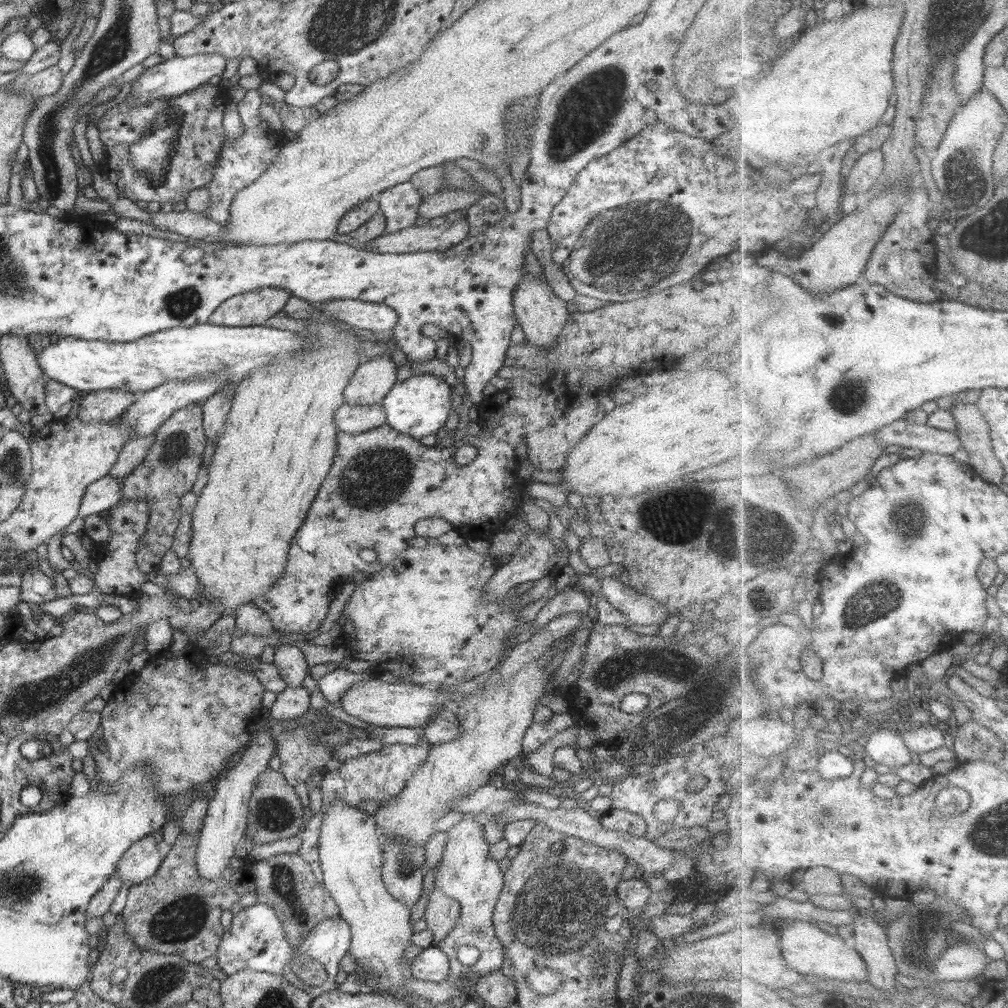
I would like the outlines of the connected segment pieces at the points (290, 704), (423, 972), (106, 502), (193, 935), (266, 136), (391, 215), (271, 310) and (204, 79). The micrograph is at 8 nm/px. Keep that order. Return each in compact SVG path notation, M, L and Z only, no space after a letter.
M303 686L286 687L282 692L277 693L268 719L282 721L304 716L304 713L311 708L310 695Z
M436 945L423 949L409 962L411 978L428 982L442 982L451 976L449 958Z
M108 474L104 478L90 483L81 496L82 502L77 516L85 519L90 514L99 514L112 509L122 498L122 481L123 478L114 478Z
M180 831L158 870L129 889L125 908L120 914L126 923L126 935L140 950L178 954L191 963L215 956L225 932L221 924L222 913L230 910L244 894L255 890L253 873L248 869L228 868L214 880L202 878L196 865L199 838L199 834Z
M256 90L246 91L246 95L237 103L237 109L245 129L236 138L226 139L223 142L219 157L215 162L213 177L206 187L210 194L208 208L203 215L218 224L226 224L229 219L230 205L235 194L243 188L249 187L256 179L264 174L270 163L278 156L285 138L272 129L264 128L264 121L260 117L259 108L263 105L262 95Z
M408 181L377 193L375 199L386 219L385 232L393 233L414 226L423 197Z
M259 288L238 294L214 310L208 323L215 326L263 326L283 310L291 297L283 288Z
M196 54L188 57L175 55L165 62L145 69L133 82L130 96L136 97L138 105L148 105L158 99L178 97L208 83L212 76L221 76L226 64L227 60L221 54Z

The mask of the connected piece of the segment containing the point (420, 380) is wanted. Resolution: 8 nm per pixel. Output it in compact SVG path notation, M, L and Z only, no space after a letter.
M422 374L412 376L403 382L397 382L384 397L381 405L386 411L386 424L393 430L414 439L422 439L428 435L438 434L448 420L452 408L452 392L454 388L448 385L442 377Z

